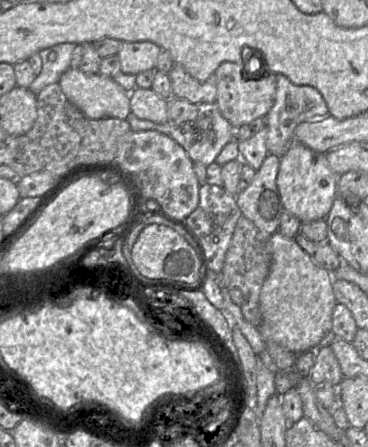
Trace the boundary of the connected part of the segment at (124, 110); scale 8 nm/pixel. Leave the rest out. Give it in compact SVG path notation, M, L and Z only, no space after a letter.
M69 68L58 84L68 101L89 119L126 120L131 112L130 93L111 77Z

